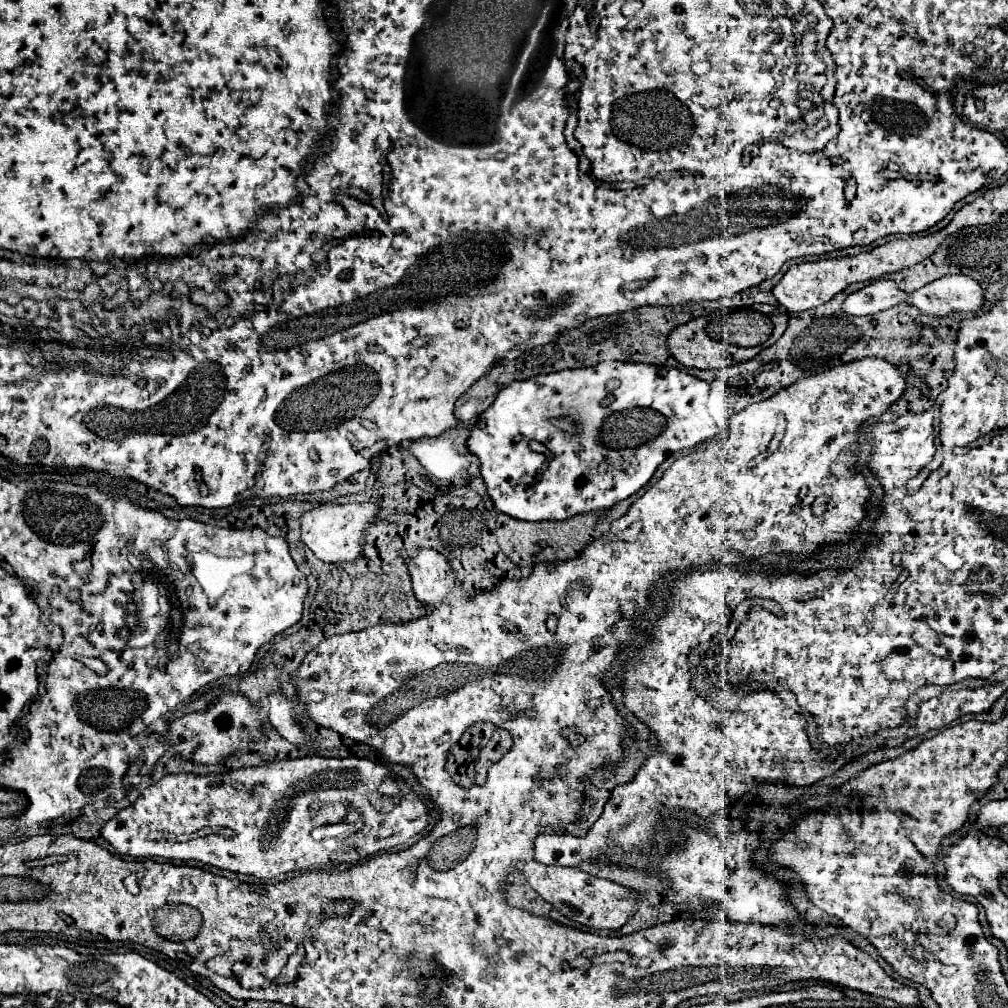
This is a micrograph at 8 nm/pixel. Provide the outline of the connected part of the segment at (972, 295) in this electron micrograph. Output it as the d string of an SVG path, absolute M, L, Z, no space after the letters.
M957 274L915 290L907 296L907 302L929 316L977 314L985 304L985 292L977 280Z

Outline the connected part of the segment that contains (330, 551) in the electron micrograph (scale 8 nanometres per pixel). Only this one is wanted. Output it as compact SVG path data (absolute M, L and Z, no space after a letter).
M353 502L353 504L323 504L301 516L301 540L323 562L339 564L353 562L365 544L367 526L377 520L381 506L377 502Z

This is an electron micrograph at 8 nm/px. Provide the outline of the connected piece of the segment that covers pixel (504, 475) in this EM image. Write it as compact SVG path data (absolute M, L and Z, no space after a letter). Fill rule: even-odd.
M599 362L595 366L589 368L577 368L577 370L561 370L561 372L553 372L553 374L539 374L533 376L529 380L519 380L519 382L511 382L509 386L501 388L495 402L485 410L483 414L483 428L475 426L471 430L471 436L467 440L467 450L471 454L475 454L479 458L481 464L481 476L485 480L487 492L495 504L497 510L501 510L507 516L513 516L517 520L565 520L569 516L581 514L581 512L595 512L595 510L603 510L603 508L611 508L617 502L629 498L631 494L635 494L639 488L643 488L651 476L655 474L657 466L675 450L683 450L683 448L693 448L703 440L709 440L711 436L717 434L717 426L713 422L713 418L707 414L707 396L709 396L709 384L683 372L677 368L667 368L667 366L653 366L653 364L635 364L635 362ZM555 418L569 418L569 422L573 422L577 426L575 434L569 434L565 430L561 430L559 426L551 424Z

